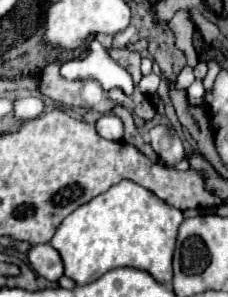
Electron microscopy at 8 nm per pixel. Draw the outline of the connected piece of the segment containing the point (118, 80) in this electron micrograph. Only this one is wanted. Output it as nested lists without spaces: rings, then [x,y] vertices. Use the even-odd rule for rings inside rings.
[[[96,39],[90,43],[88,49],[90,51],[86,57],[74,57],[70,61],[64,61],[60,65],[60,75],[64,79],[96,79],[104,91],[118,87],[126,95],[132,95],[134,81],[130,73],[120,67]]]

